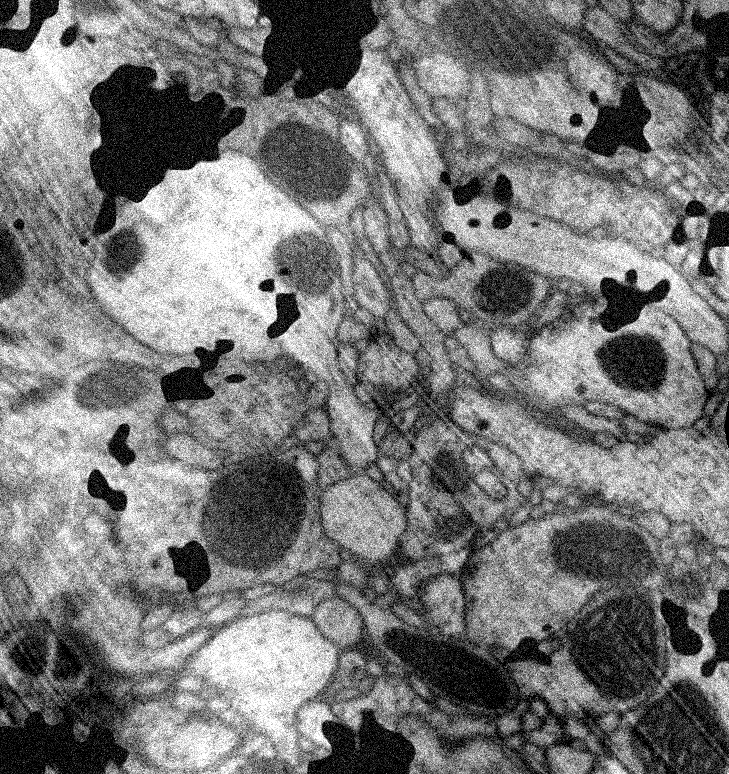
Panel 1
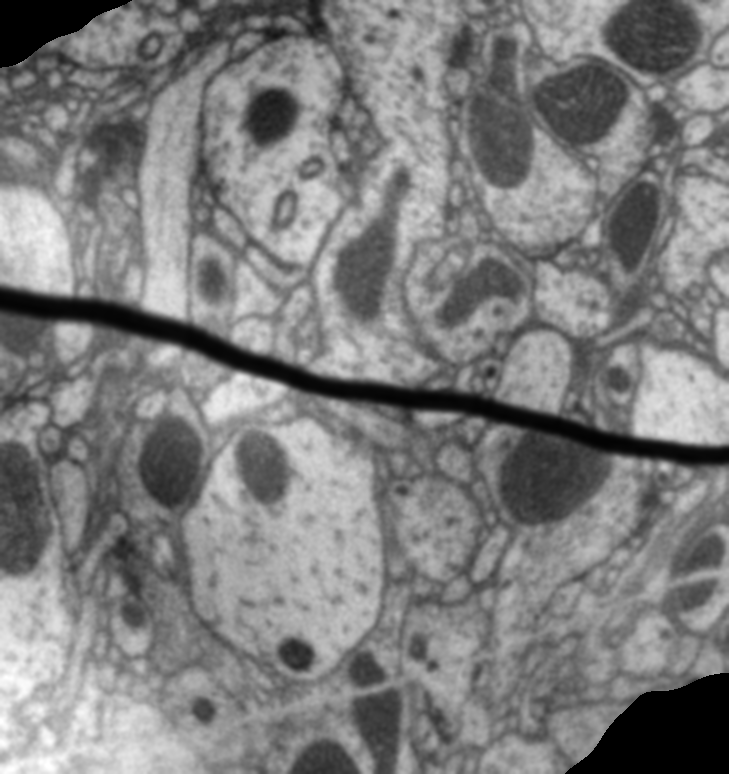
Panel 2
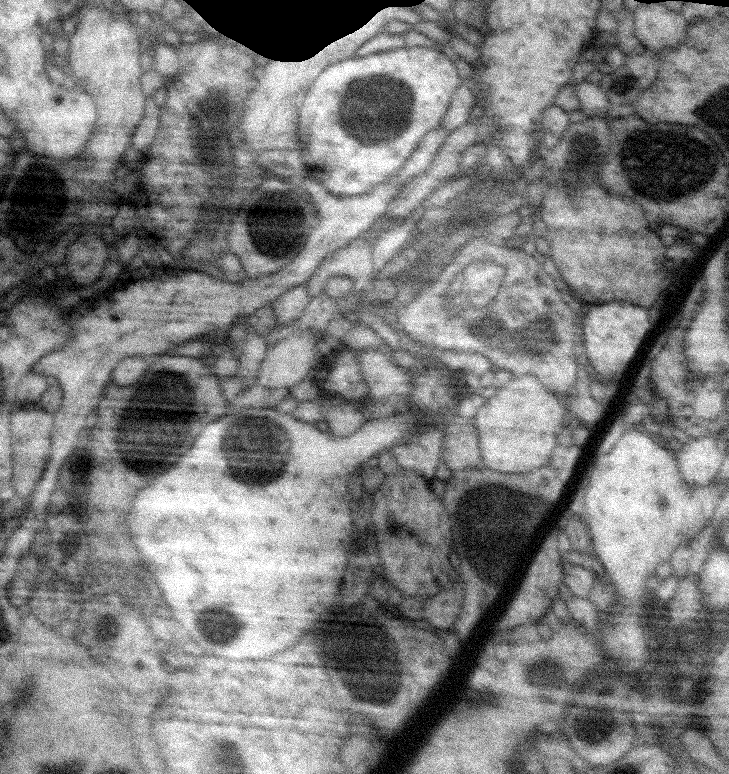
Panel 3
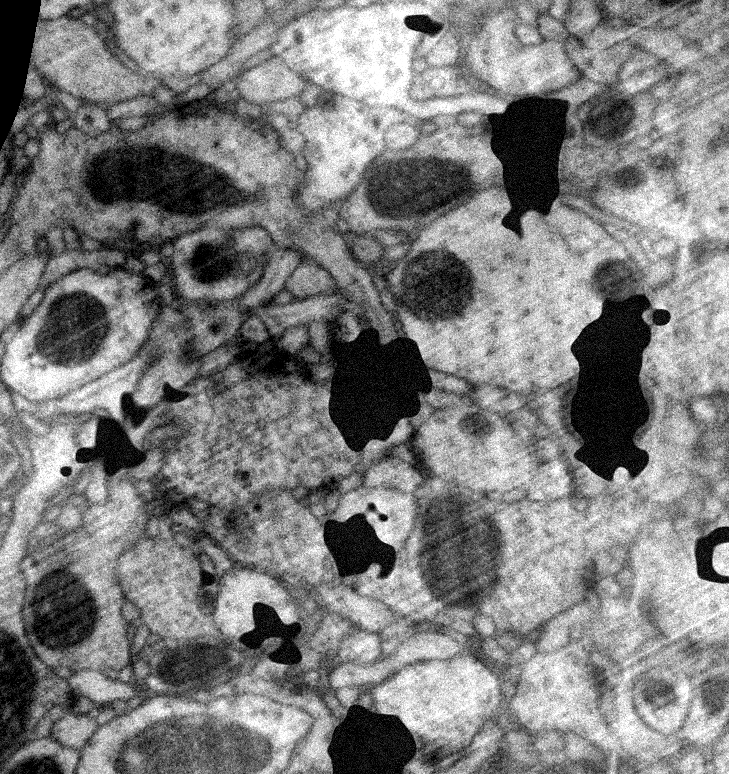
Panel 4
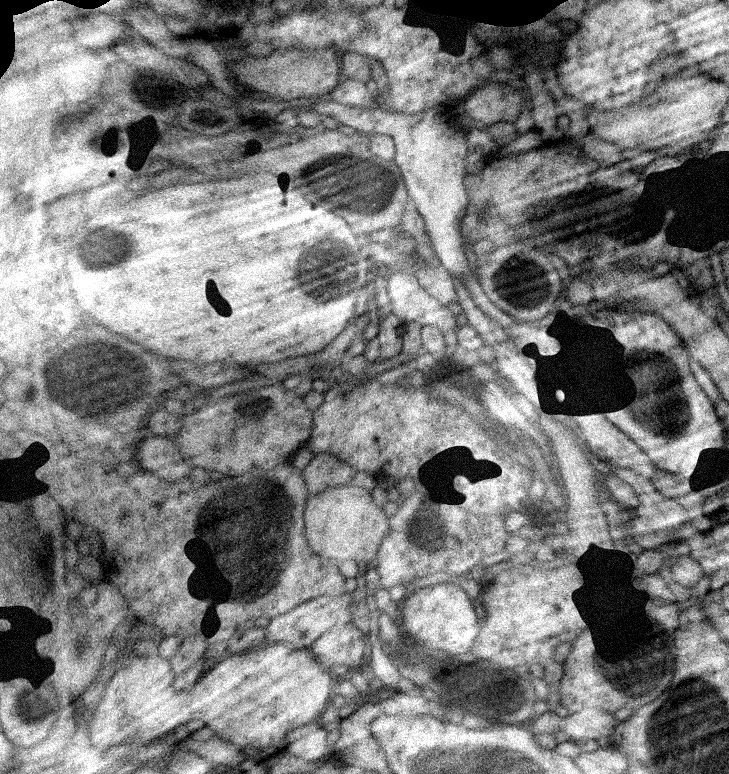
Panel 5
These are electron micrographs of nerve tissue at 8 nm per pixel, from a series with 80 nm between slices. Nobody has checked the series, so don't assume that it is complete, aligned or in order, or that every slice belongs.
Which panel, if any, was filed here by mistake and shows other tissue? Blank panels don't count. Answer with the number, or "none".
none

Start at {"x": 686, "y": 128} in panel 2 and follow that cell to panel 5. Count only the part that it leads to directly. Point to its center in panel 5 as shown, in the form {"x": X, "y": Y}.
{"x": 601, "y": 766}

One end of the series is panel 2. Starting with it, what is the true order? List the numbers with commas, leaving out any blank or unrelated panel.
2, 1, 3, 5, 4

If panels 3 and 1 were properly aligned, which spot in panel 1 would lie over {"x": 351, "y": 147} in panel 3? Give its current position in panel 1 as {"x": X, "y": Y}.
{"x": 596, "y": 345}

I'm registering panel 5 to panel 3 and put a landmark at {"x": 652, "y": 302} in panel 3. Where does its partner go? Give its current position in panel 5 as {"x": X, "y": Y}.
{"x": 476, "y": 653}

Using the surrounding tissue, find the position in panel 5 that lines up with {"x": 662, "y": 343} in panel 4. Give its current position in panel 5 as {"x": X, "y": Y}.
{"x": 41, "y": 307}

